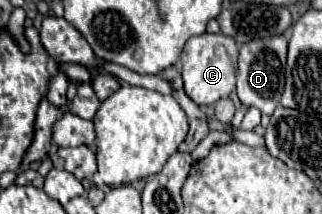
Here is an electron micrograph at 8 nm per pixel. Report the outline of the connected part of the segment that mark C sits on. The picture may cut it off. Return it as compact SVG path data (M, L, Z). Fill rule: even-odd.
M199 34L187 40L183 54L183 82L187 96L199 106L211 106L221 98L229 98L235 90L235 72L237 72L237 44L225 34Z

